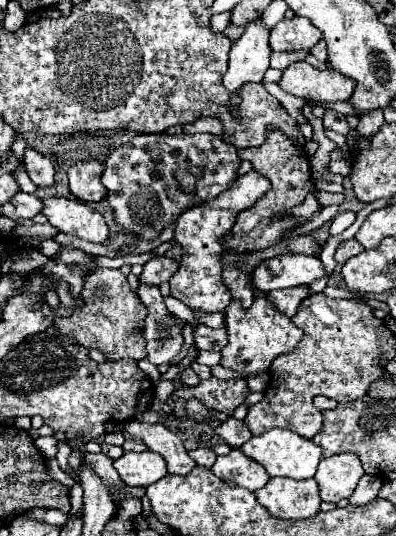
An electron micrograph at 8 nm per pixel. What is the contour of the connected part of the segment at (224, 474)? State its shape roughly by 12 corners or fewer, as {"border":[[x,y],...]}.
{"border":[[239,448],[217,456],[211,470],[227,484],[251,492],[269,474]]}

